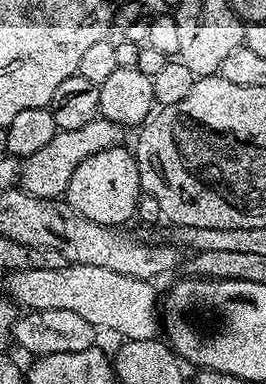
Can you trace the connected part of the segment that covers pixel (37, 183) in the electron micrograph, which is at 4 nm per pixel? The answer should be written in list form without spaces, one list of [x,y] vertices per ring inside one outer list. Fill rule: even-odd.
[[[102,116],[86,123],[86,127],[77,127],[75,131],[57,131],[54,139],[50,139],[50,143],[42,147],[42,151],[34,151],[34,155],[23,158],[19,188],[30,195],[63,198],[70,187],[70,175],[78,171],[78,165],[90,159],[90,155],[98,155],[98,151],[117,148],[123,142],[120,140],[123,139],[124,133],[125,130],[121,126],[110,123]]]

